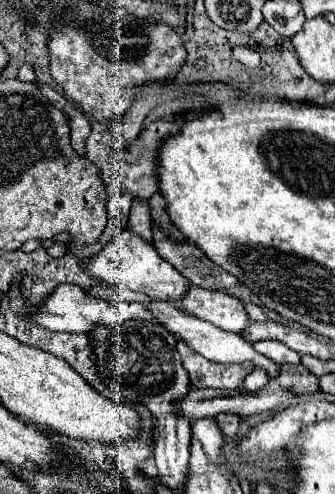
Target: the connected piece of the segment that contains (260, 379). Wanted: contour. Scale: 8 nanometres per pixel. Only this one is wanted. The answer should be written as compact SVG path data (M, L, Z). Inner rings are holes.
M252 369L252 371L248 373L248 377L244 379L244 385L240 387L240 391L244 393L260 391L268 381L270 381L270 377L268 377L267 373L262 373L262 369Z

